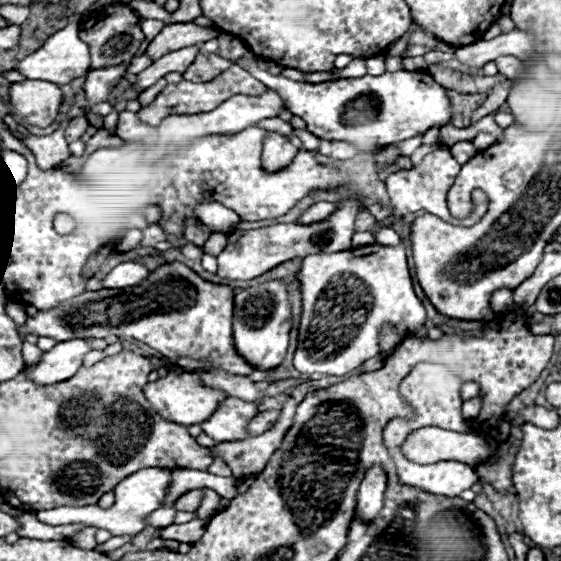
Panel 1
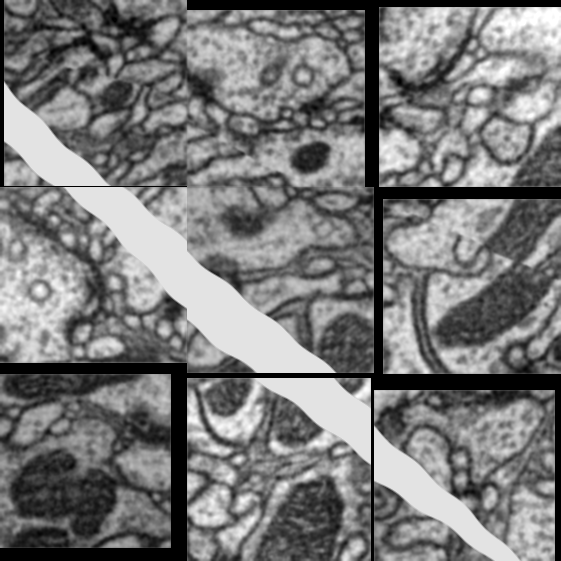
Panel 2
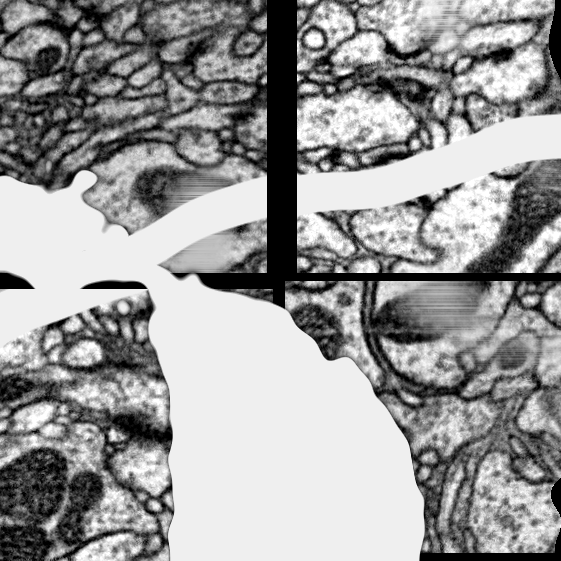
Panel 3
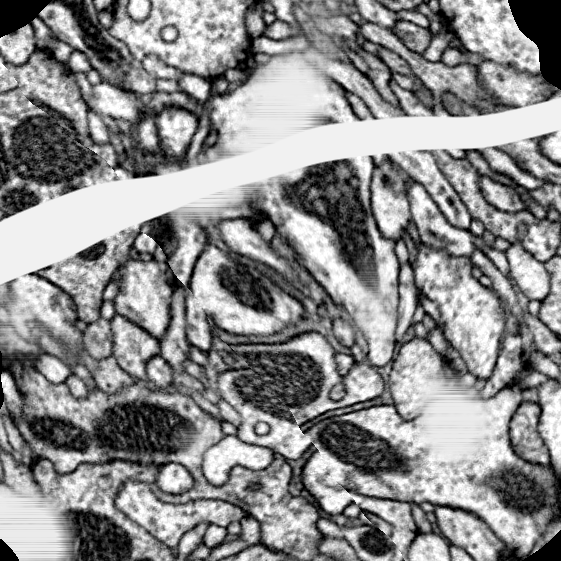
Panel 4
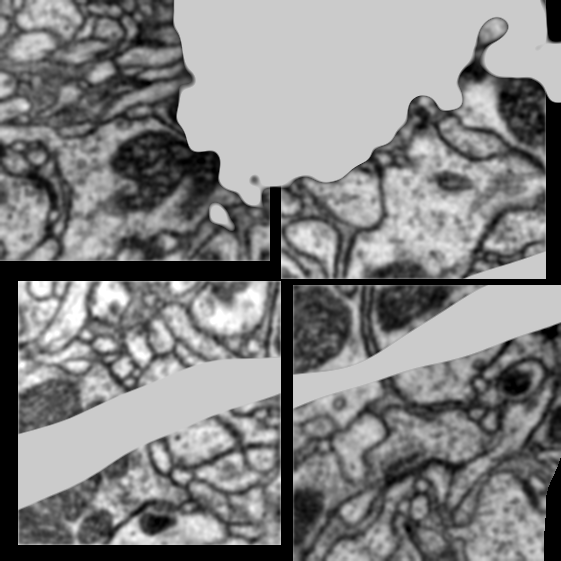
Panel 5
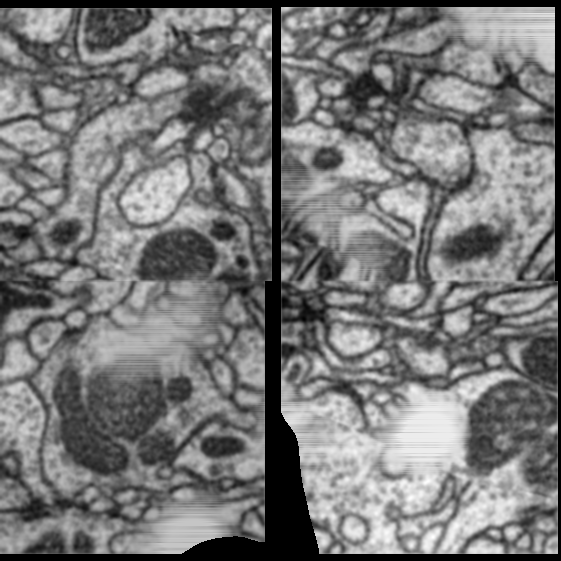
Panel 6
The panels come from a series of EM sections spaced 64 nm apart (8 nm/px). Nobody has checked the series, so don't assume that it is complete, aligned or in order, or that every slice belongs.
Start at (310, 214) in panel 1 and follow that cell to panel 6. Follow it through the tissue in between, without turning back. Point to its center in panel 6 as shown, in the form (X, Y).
(352, 201)

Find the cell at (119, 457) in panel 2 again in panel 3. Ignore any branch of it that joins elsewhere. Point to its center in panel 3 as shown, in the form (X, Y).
(145, 465)

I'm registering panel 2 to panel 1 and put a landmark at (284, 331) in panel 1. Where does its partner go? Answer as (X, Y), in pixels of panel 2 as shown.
(252, 416)

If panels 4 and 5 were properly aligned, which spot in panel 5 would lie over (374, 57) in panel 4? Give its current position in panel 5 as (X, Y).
(105, 78)

